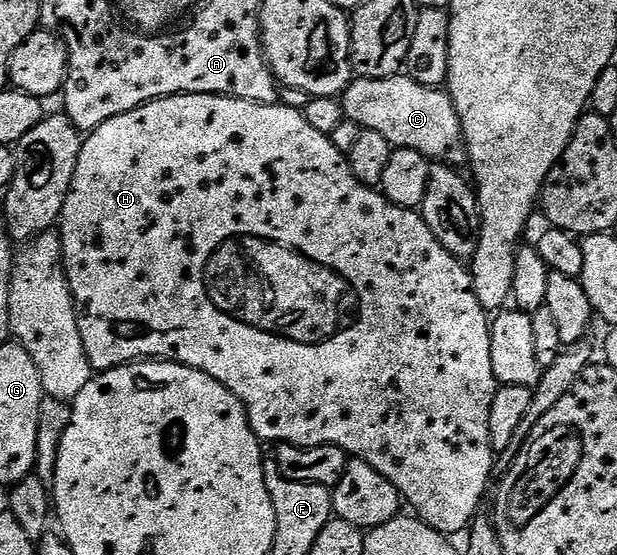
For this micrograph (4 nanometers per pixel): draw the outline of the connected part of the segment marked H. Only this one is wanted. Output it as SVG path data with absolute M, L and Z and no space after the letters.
M175 94L169 98L155 98L153 102L142 104L130 112L122 112L97 130L91 131L81 141L78 168L74 168L74 180L70 192L66 196L66 204L60 213L58 223L60 243L64 249L64 271L72 289L72 299L76 305L76 319L78 332L82 336L82 344L86 348L86 356L90 360L93 371L109 370L115 366L122 366L126 362L139 362L141 360L167 360L181 362L195 370L206 372L218 380L244 406L248 413L248 422L252 426L256 437L265 443L279 444L285 442L291 446L321 446L330 444L342 448L353 458L361 458L370 464L394 488L398 488L401 499L412 505L411 513L425 522L430 528L445 536L452 534L463 535L472 525L473 518L481 509L480 501L488 490L488 481L494 478L494 451L490 444L490 404L494 404L494 392L497 380L494 376L494 364L490 364L490 314L478 304L478 296L472 291L472 275L469 267L463 261L450 253L442 243L426 228L423 218L416 210L407 210L395 206L390 199L384 197L379 189L363 186L354 176L345 154L338 152L332 143L331 137L318 128L310 128L310 120L306 120L303 110L295 110L283 104L269 104L267 102L251 102L241 98L230 98L223 94Z

